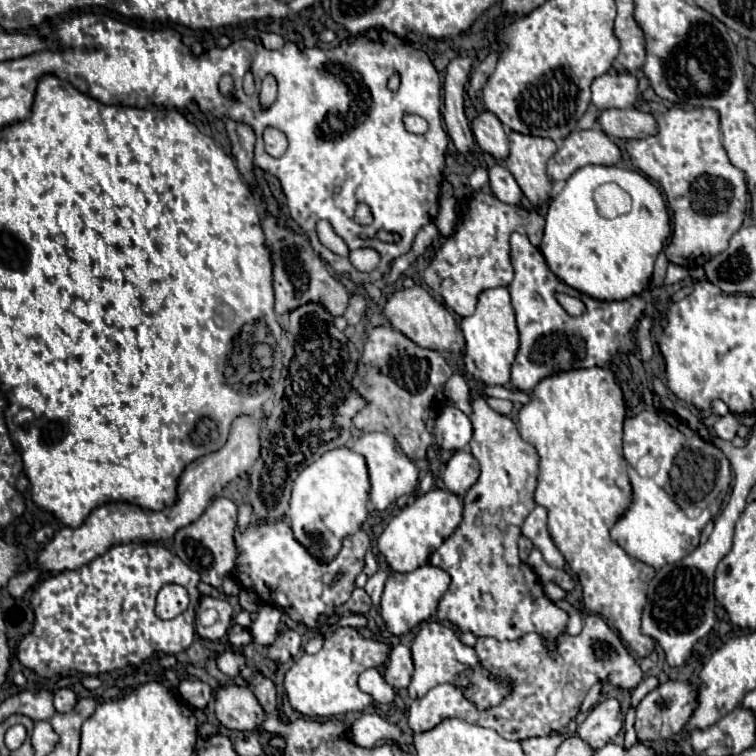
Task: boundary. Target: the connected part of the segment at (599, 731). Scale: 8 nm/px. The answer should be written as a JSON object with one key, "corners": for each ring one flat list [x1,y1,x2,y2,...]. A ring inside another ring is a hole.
{"corners":[[605,699,597,703,585,721,577,727,579,737,591,747,601,749,623,729,623,713,617,699]]}

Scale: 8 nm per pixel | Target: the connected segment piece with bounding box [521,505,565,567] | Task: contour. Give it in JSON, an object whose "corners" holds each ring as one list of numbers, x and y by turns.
{"corners":[[537,505,527,515,521,531,523,531,525,537,529,537,533,541,535,549,539,549,543,553,543,557,547,559,549,565,553,565,553,567,565,567,565,559,563,559,561,551,557,549,557,545,553,543,553,539,547,533,547,509,545,507]]}

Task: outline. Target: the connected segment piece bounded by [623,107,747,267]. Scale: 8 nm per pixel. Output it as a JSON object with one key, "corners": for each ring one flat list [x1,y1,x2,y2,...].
{"corners":[[671,107,665,113,655,113,657,119,657,133,645,139,627,139,625,151,633,167,645,173,649,179,657,181,667,197,669,207,673,209,673,235,665,249,665,255,671,263,681,267,701,267,715,255,727,249,731,235,735,235,745,219,745,205,747,205,747,181,741,169,733,167,723,143,721,143,721,129,719,129,719,115,709,107,701,109,681,109]]}

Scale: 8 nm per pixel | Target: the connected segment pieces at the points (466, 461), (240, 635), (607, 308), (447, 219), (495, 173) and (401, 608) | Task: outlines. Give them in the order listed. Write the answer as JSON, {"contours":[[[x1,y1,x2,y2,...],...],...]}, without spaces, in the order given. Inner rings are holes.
{"contours":[[[467,447,461,451,455,451,453,457,447,461,447,467,443,471,445,487,451,493,463,497,467,487,471,487,475,483,475,479,479,479,477,459,471,455,471,451]],[[233,623,233,625,229,627,227,635,229,635,229,645,233,645,233,641,249,641,249,639,251,639,249,629,247,629,247,627,241,627,241,625,237,625,237,623]],[[519,233,511,235,511,265,515,277,507,289,511,293,519,331,519,349,511,365,511,385,517,391,531,391,543,375,559,373,567,367,605,365,617,351,633,349,631,327,635,327,645,313,645,301,641,297,635,295,623,301,597,301,585,293,579,293,555,277,541,251],[557,293,581,299,585,303,585,313,571,317,555,299]],[[443,179,439,185,439,213,435,217,435,225,443,237,451,235,455,229,457,217,455,217,455,197,453,197,453,185]],[[499,163,489,169,489,187,499,201,509,203,509,205,517,205,523,197,523,193,519,189,517,181,513,179,513,175]],[[431,563,421,565,409,573,389,573,381,595,381,617,385,619,387,629,393,635,403,635,417,627,423,619,429,619,433,609,437,609,443,591,447,591,447,583,451,583,451,577,443,569,433,567]]]}

